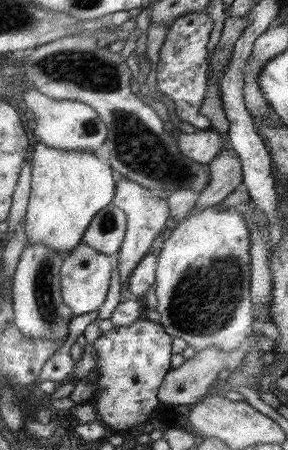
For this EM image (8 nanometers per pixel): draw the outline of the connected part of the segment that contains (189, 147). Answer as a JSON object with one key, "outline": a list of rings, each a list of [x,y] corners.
{"outline":[[[213,129],[193,134],[181,132],[177,140],[178,151],[183,157],[206,166],[220,153],[224,144],[228,144],[226,133],[218,133]]]}

